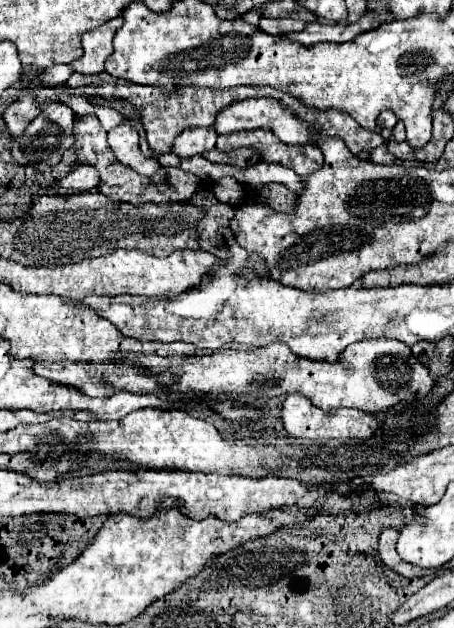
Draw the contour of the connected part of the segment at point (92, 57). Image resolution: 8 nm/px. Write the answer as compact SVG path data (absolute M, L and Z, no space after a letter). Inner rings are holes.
M112 19L100 27L82 35L84 55L72 63L74 71L94 75L104 71L104 59L112 53L112 37L122 25L122 19Z

